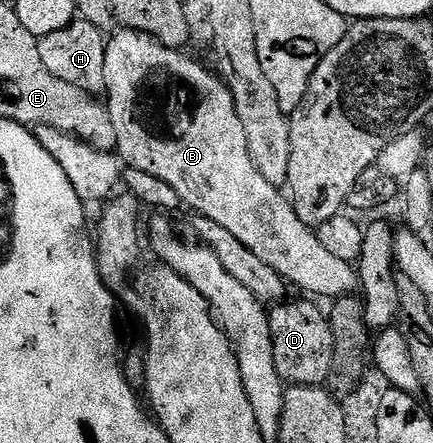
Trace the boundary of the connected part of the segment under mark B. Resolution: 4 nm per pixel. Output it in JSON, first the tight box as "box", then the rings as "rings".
{"box":[102,29,359,301],"rings":[[[119,29],[107,38],[106,52],[104,53],[104,77],[102,78],[104,102],[110,108],[112,125],[116,128],[116,141],[118,142],[116,151],[121,162],[126,167],[135,167],[144,173],[152,173],[152,177],[160,177],[160,181],[168,181],[168,185],[172,185],[172,189],[176,189],[176,193],[180,193],[183,204],[187,208],[191,207],[191,212],[216,221],[216,225],[224,225],[224,229],[228,229],[228,233],[232,233],[232,237],[236,237],[236,241],[240,241],[240,245],[252,249],[252,253],[256,253],[256,257],[260,257],[260,261],[264,261],[264,265],[276,269],[276,273],[280,273],[280,277],[285,279],[291,288],[299,287],[302,290],[299,292],[310,297],[317,297],[319,300],[326,299],[325,301],[333,301],[339,299],[341,295],[357,292],[359,286],[355,264],[340,261],[340,257],[328,253],[328,249],[324,249],[324,245],[320,245],[318,236],[312,228],[304,225],[304,221],[300,221],[300,217],[294,212],[294,204],[290,202],[289,198],[279,188],[273,187],[268,181],[264,181],[264,177],[260,177],[256,165],[252,165],[252,157],[248,153],[248,133],[244,133],[244,124],[240,122],[240,117],[236,113],[236,105],[232,101],[232,93],[228,90],[226,84],[218,78],[211,68],[209,71],[208,68],[201,67],[196,60],[189,59],[188,56],[182,54],[186,53],[172,47],[165,47],[160,41],[156,41],[142,31]]]}

